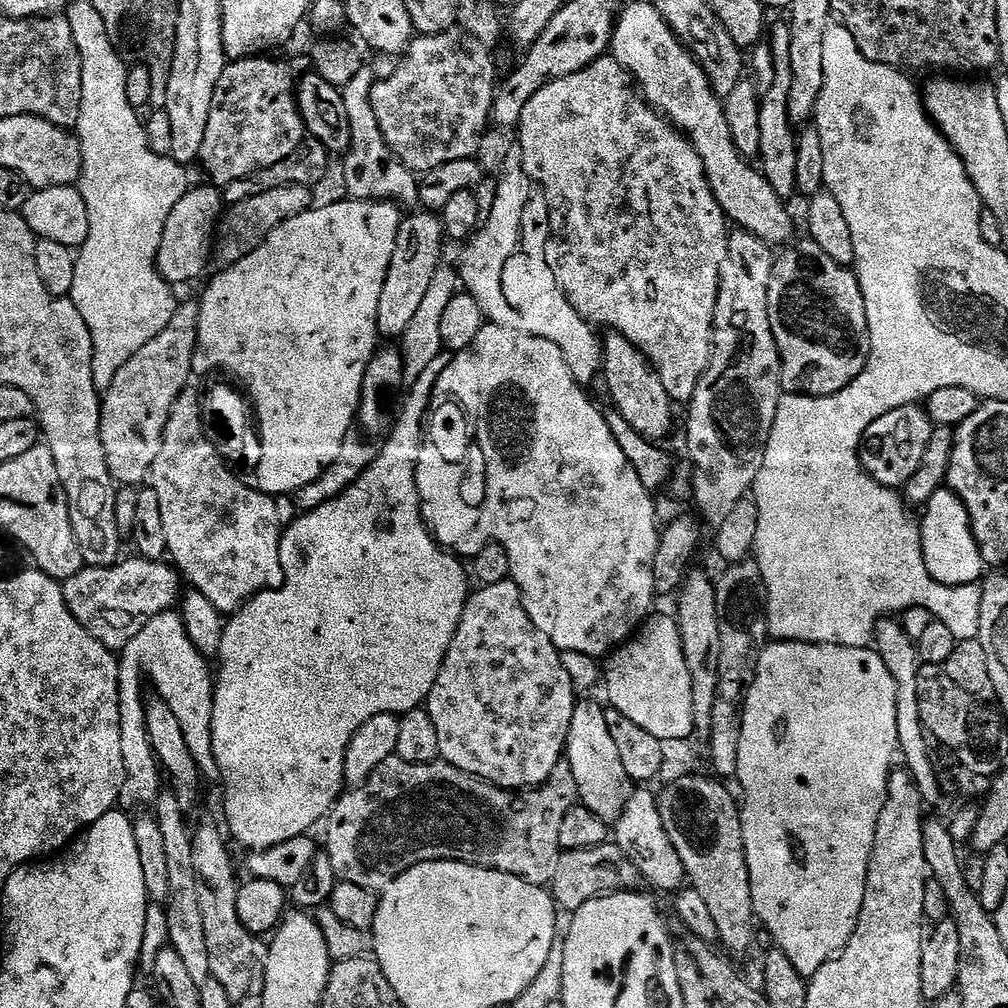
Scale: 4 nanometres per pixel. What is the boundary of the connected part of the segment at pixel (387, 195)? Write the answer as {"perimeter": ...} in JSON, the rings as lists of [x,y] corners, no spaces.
{"perimeter":[[[363,66],[342,89],[346,102],[346,114],[350,114],[350,142],[352,143],[343,157],[343,160],[345,159],[344,188],[348,191],[345,193],[354,200],[387,200],[412,210],[420,204],[418,176],[396,157],[394,150],[390,150],[390,146],[386,146],[386,138],[382,136],[382,126],[378,126],[378,118],[374,118],[373,83],[370,68]]]}

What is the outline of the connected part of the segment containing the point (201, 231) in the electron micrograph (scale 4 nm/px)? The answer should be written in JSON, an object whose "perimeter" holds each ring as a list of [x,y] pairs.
{"perimeter":[[[189,187],[188,193],[180,199],[178,206],[174,206],[166,222],[156,266],[160,269],[160,275],[173,286],[198,279],[203,274],[204,267],[210,264],[210,257],[214,252],[214,237],[226,205],[219,187],[207,187]]]}

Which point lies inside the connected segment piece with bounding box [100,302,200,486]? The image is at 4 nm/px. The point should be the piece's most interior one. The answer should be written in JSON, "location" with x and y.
{"location":[135,407]}

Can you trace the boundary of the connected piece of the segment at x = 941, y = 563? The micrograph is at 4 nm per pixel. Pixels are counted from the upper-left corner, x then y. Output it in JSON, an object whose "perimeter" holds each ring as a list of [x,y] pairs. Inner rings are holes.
{"perimeter":[[[941,486],[927,504],[923,505],[922,512],[924,521],[921,519],[918,527],[922,554],[926,558],[926,570],[930,578],[942,582],[947,588],[975,585],[985,575],[986,565],[976,545],[968,511],[958,494],[947,486]]]}

